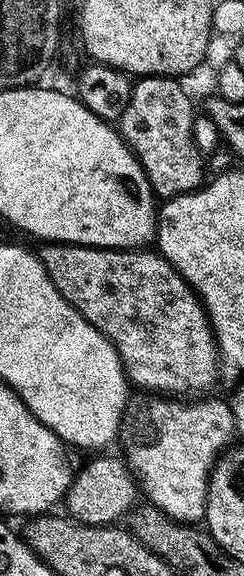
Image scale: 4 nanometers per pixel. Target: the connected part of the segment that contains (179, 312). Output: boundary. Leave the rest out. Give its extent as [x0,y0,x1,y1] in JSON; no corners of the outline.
[37,243,221,397]

